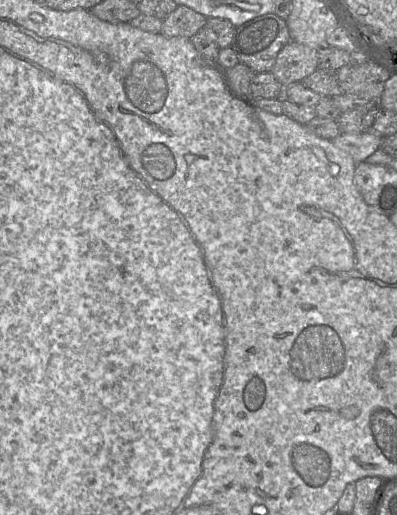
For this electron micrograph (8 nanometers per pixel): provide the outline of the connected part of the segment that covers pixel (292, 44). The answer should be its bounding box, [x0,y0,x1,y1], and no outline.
[271,40,318,87]

